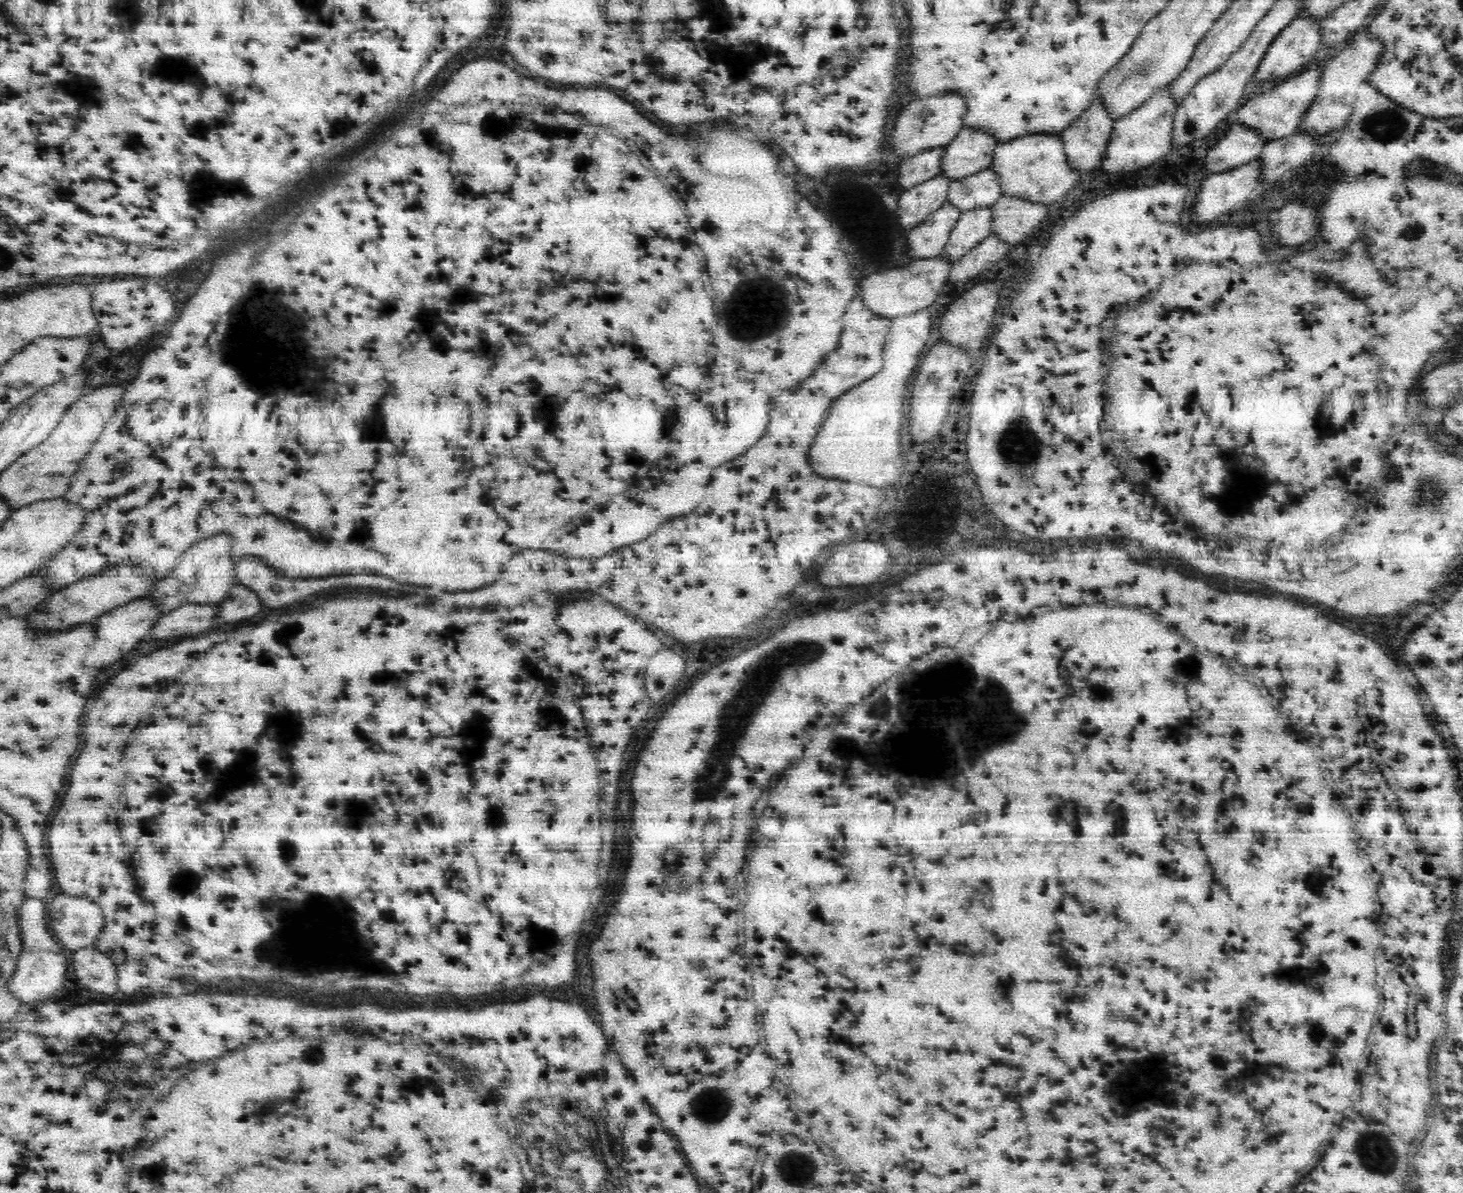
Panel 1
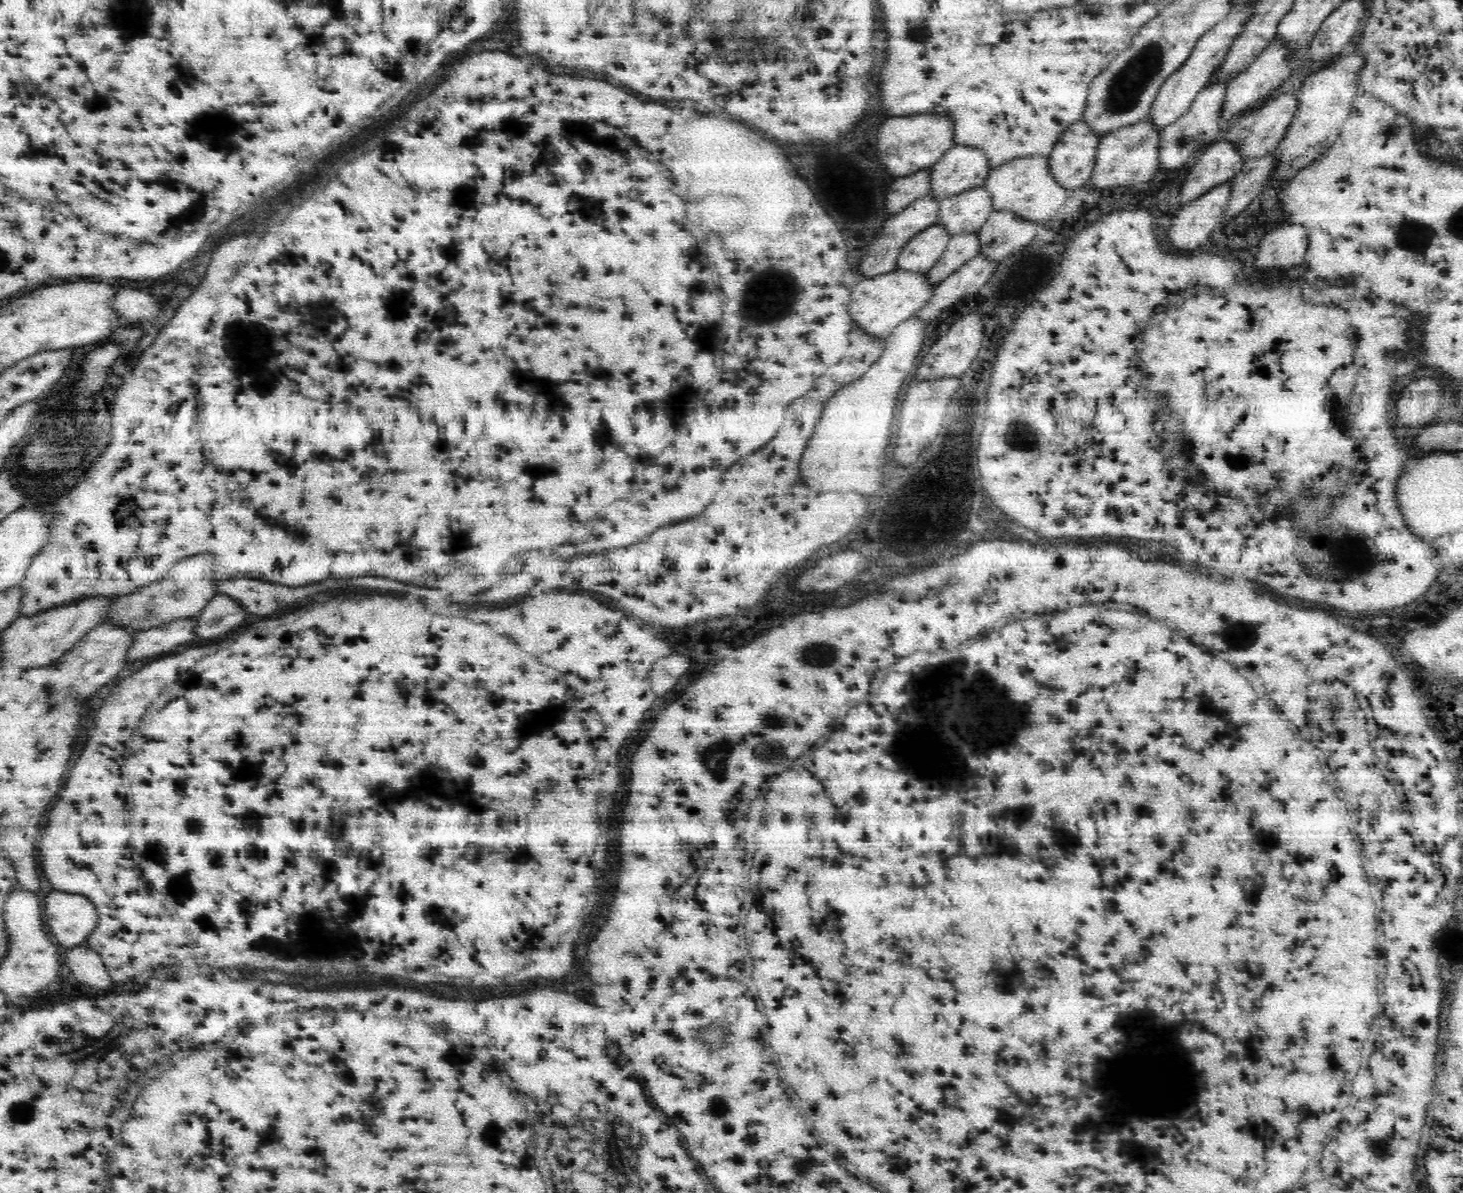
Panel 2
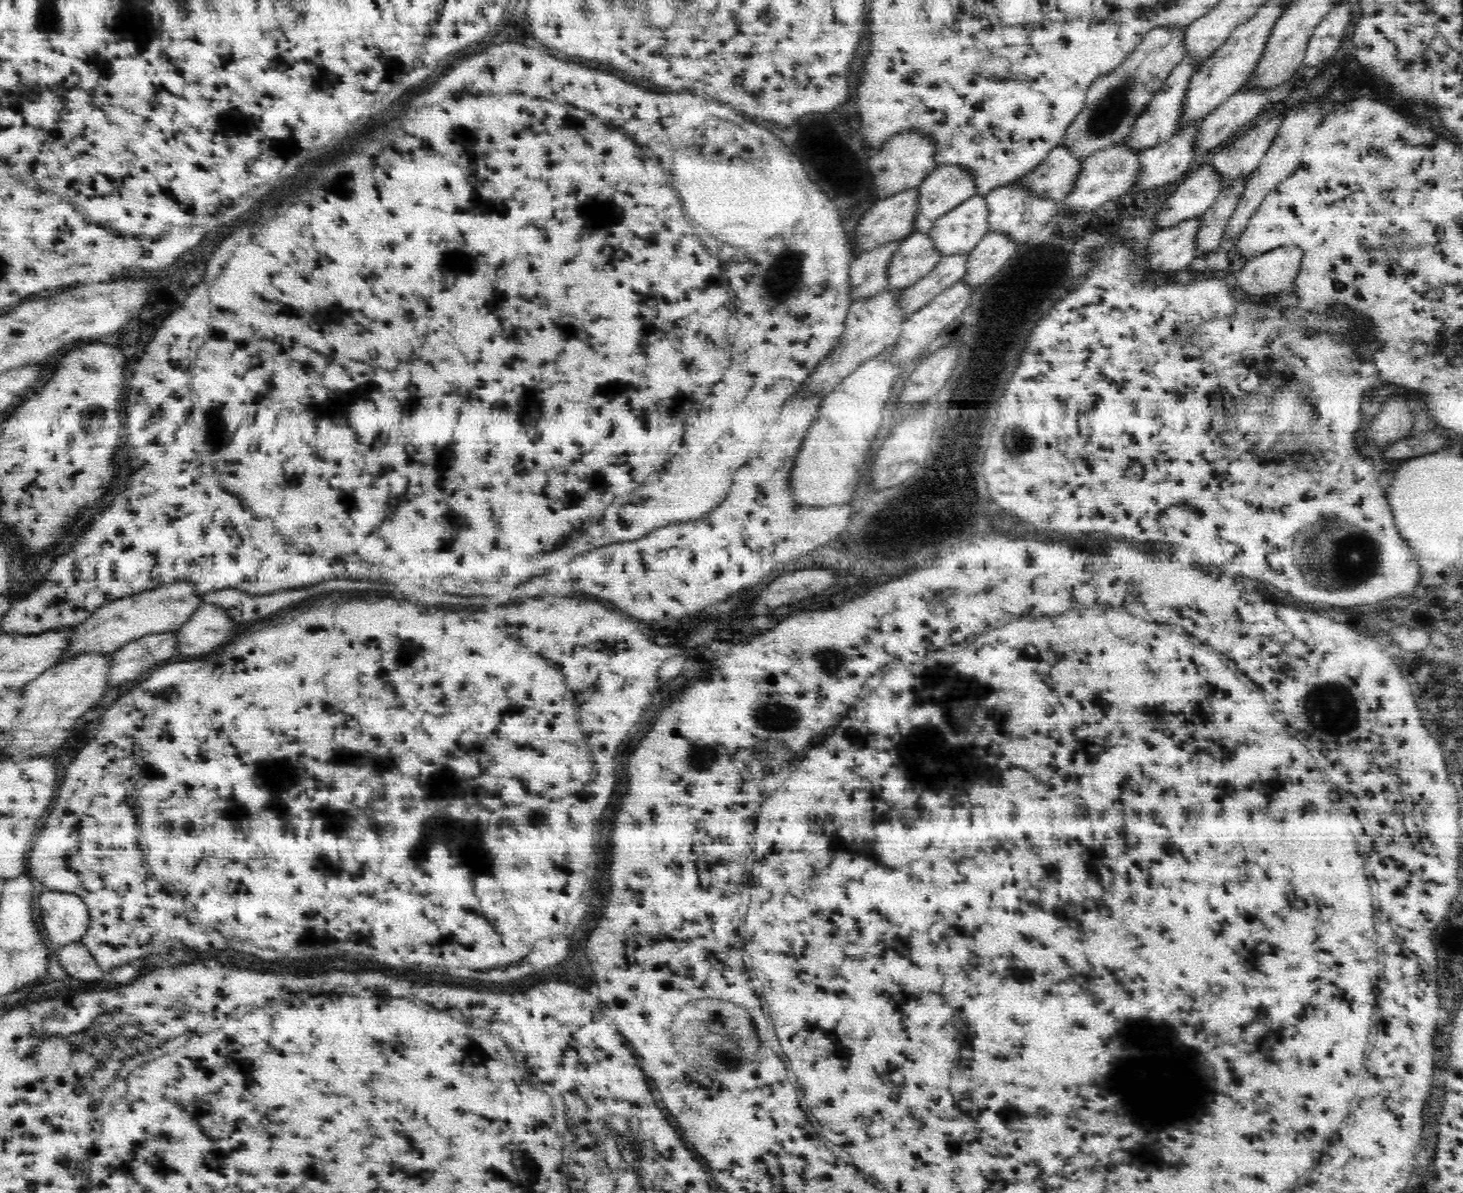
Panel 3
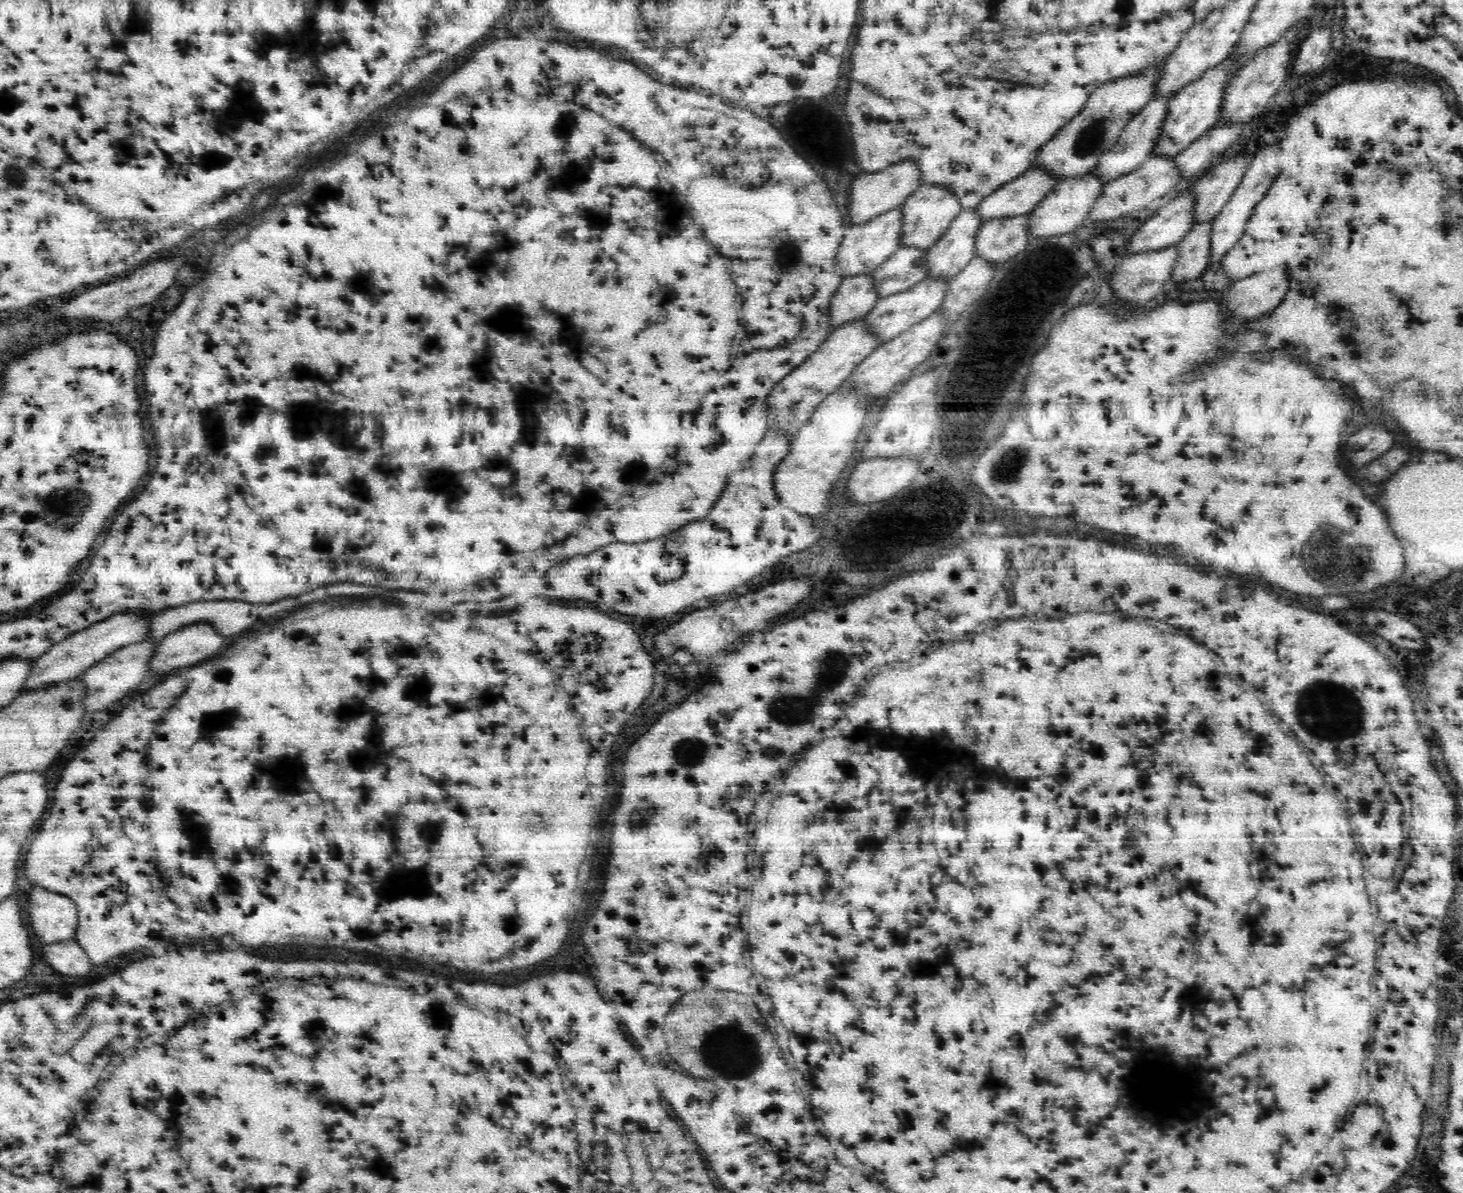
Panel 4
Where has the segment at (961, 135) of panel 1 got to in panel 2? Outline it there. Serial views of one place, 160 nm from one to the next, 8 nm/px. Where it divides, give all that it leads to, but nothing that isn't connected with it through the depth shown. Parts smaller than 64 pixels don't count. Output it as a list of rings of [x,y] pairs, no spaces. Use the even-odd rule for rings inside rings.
[[[954,145],[931,166],[930,195],[938,202],[974,187],[984,187],[990,161],[974,146]]]

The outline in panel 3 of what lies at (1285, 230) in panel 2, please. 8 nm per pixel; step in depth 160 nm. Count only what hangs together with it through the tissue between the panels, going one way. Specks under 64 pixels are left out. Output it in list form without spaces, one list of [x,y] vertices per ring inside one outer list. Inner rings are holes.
[[[1278,248],[1247,259],[1234,276],[1240,290],[1256,296],[1278,294],[1294,286],[1294,278],[1300,270],[1300,248]]]

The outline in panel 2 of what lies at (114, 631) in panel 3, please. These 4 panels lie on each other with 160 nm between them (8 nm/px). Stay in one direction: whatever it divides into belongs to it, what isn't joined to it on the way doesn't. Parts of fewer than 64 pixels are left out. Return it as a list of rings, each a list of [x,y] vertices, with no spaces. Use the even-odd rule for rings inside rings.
[[[195,554],[181,558],[163,579],[138,587],[134,592],[114,600],[104,621],[132,632],[140,632],[176,619],[198,617],[206,604],[217,595],[218,580],[214,579],[213,566],[214,554]]]

